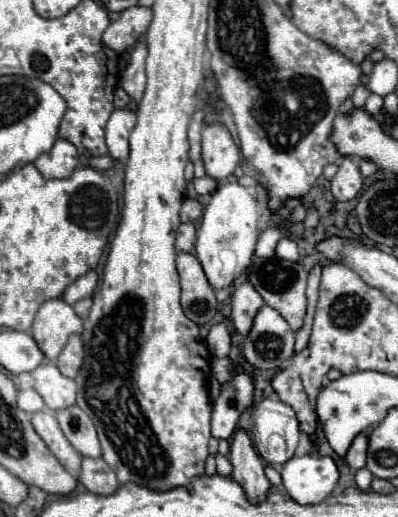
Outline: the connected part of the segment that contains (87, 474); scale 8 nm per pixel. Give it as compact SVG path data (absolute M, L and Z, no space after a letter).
M83 459L83 469L79 481L87 487L87 491L95 495L111 495L119 489L119 481L115 471L103 459Z

